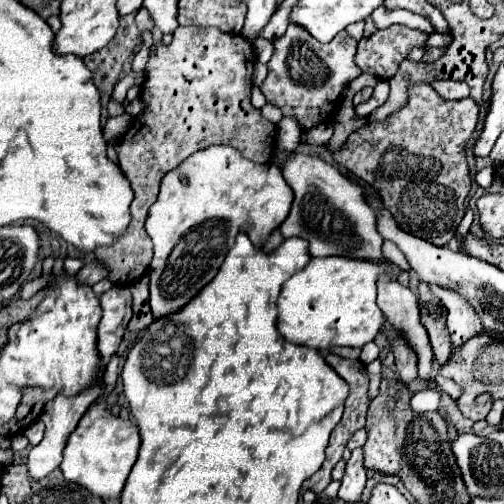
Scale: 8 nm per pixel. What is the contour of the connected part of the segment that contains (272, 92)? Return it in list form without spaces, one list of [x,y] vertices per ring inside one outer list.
[[[289,24],[285,36],[273,42],[273,56],[267,62],[269,74],[259,88],[269,104],[281,108],[283,116],[295,118],[301,130],[311,130],[333,118],[339,96],[361,74],[355,64],[355,52],[357,40],[346,31],[337,34],[329,44],[321,44],[301,26]]]

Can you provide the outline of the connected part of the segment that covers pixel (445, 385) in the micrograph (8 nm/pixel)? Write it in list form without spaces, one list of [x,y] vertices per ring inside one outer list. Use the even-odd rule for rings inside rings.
[[[437,376],[435,380],[437,380],[439,388],[451,396],[451,400],[453,400],[453,402],[457,402],[457,400],[459,400],[459,396],[461,396],[461,388],[459,388],[453,380],[447,380],[447,378],[443,378],[443,376]]]

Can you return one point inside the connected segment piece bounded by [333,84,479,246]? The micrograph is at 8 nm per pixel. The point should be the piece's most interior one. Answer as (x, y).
(414, 158)

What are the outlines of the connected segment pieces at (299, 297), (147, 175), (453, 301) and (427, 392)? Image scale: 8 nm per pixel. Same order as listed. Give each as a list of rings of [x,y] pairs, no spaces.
[[[341,256],[312,257],[303,270],[285,282],[281,288],[277,306],[277,330],[279,334],[299,346],[313,350],[327,350],[331,346],[353,346],[363,348],[371,342],[381,326],[385,316],[377,306],[377,276],[387,272],[397,278],[401,272],[395,264],[373,264],[365,260],[349,260]]]
[[[179,26],[179,28],[173,32],[173,40],[171,40],[167,46],[165,46],[163,42],[155,42],[155,44],[151,46],[151,54],[149,54],[149,62],[147,62],[147,80],[145,80],[145,84],[143,84],[143,94],[141,94],[141,100],[143,100],[145,108],[143,108],[143,112],[141,112],[137,118],[133,118],[131,128],[129,128],[127,134],[121,138],[123,142],[115,146],[117,156],[119,156],[119,168],[125,172],[125,178],[131,182],[131,188],[133,188],[133,194],[135,194],[135,198],[133,198],[133,202],[131,202],[131,224],[129,224],[129,228],[125,230],[125,236],[121,236],[121,240],[115,240],[113,246],[109,246],[109,248],[97,248],[97,252],[93,252],[95,258],[97,258],[101,264],[107,266],[107,270],[109,270],[109,280],[111,280],[113,284],[131,284],[133,280],[141,278],[141,276],[147,272],[147,268],[149,268],[149,262],[151,262],[151,258],[153,258],[153,245],[151,239],[145,232],[145,228],[143,228],[143,224],[145,224],[149,206],[157,200],[161,178],[163,178],[169,170],[175,170],[175,168],[177,168],[183,160],[187,160],[193,152],[197,152],[199,148],[207,148],[209,144],[229,144],[229,146],[237,148],[247,160],[253,160],[253,162],[257,162],[257,164],[267,164],[267,162],[273,160],[273,154],[275,154],[275,126],[273,126],[269,120],[265,120],[265,118],[261,116],[259,110],[255,110],[255,108],[251,106],[251,88],[253,88],[253,80],[251,80],[251,78],[253,78],[253,64],[255,64],[255,54],[253,54],[251,48],[253,48],[253,44],[249,44],[249,40],[245,40],[241,34],[227,34],[227,32],[221,32],[219,28],[197,28],[197,26]]]
[[[429,284],[429,288],[435,292],[435,296],[443,302],[443,306],[449,312],[447,328],[451,332],[453,348],[459,348],[471,336],[477,336],[483,332],[481,320],[477,312],[473,312],[473,306],[469,304],[469,300],[465,300],[465,296],[461,296],[459,292],[441,288],[437,284]]]
[[[425,388],[416,392],[410,400],[410,407],[417,414],[423,414],[427,411],[435,411],[439,408],[440,394],[438,392]]]

